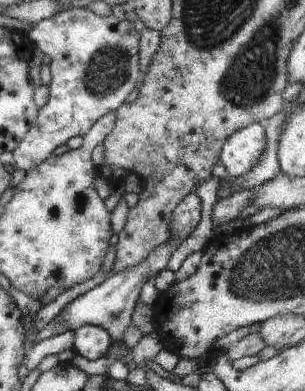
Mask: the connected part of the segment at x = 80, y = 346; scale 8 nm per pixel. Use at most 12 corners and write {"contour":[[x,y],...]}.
{"contour":[[98,326],[74,332],[74,351],[90,361],[104,357],[114,343]]}

